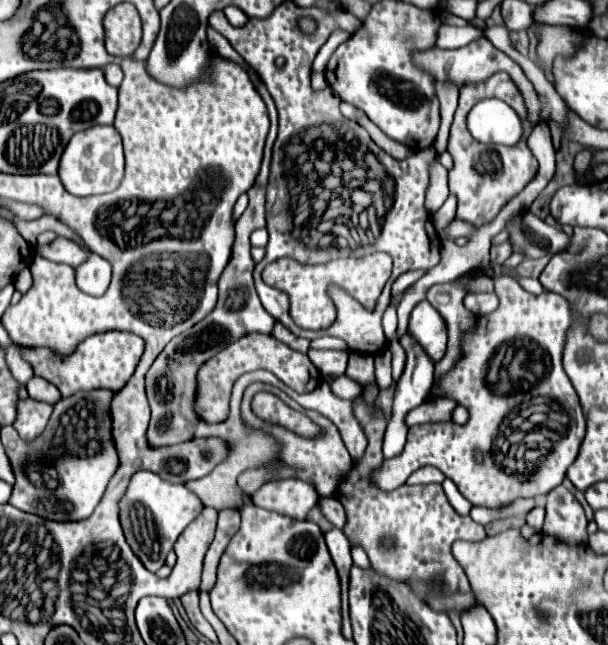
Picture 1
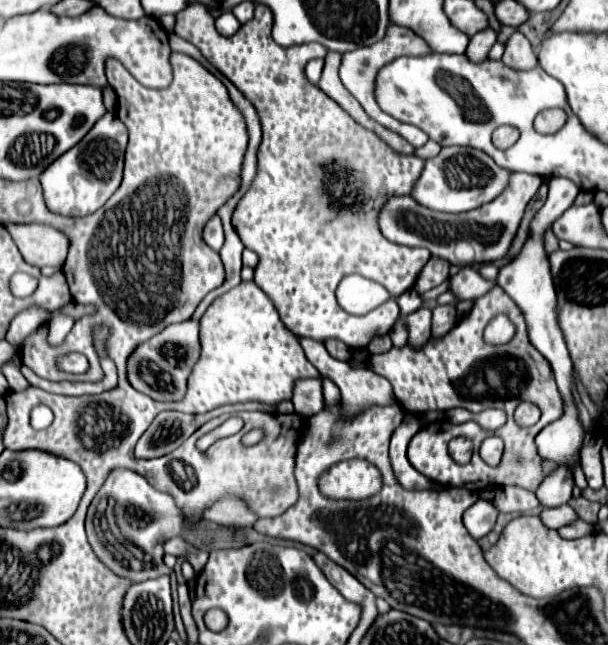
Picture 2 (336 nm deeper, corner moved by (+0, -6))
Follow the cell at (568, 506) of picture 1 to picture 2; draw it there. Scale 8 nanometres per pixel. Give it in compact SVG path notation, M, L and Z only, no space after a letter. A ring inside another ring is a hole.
M558 464L558 468L554 468L550 474L544 476L544 480L540 482L536 490L540 504L544 504L546 508L568 504L568 500L572 498L572 490L574 490L574 474L570 468L572 468L570 464L568 466Z

